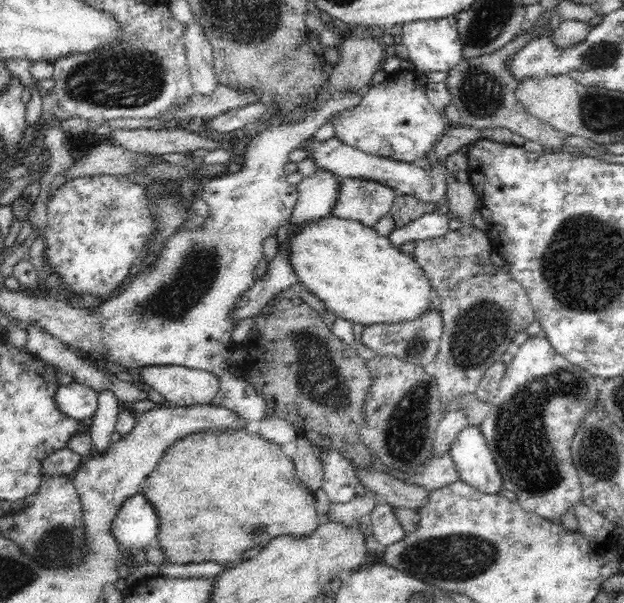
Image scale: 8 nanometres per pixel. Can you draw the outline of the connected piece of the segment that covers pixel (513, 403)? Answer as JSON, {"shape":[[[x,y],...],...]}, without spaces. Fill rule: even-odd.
{"shape":[[[544,335],[529,337],[507,364],[497,394],[488,402],[488,416],[479,426],[491,454],[495,455],[503,479],[503,490],[516,494],[516,502],[524,510],[542,515],[544,519],[561,522],[562,515],[566,512],[573,513],[572,507],[583,501],[581,481],[573,463],[570,442],[576,436],[584,414],[592,410],[592,402],[599,400],[599,390],[594,377],[558,354]]]}

